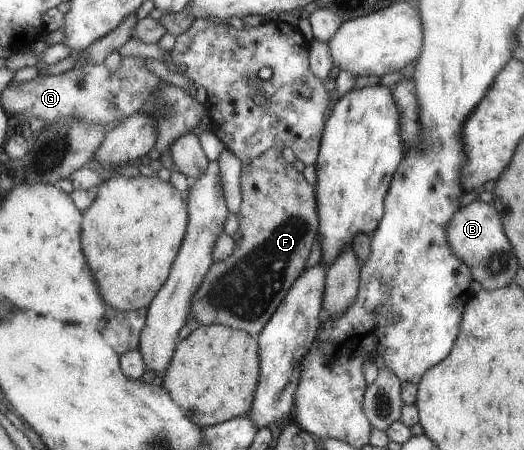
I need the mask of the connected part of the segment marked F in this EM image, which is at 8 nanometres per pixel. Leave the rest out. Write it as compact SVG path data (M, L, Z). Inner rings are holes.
M269 148L250 163L241 165L239 187L241 203L236 214L238 227L231 235L235 242L233 251L224 260L211 262L206 278L191 300L189 318L198 325L222 325L256 335L270 322L287 290L304 268L304 260L318 232L317 200L314 200L312 186L306 184L302 174L280 156L277 148Z

